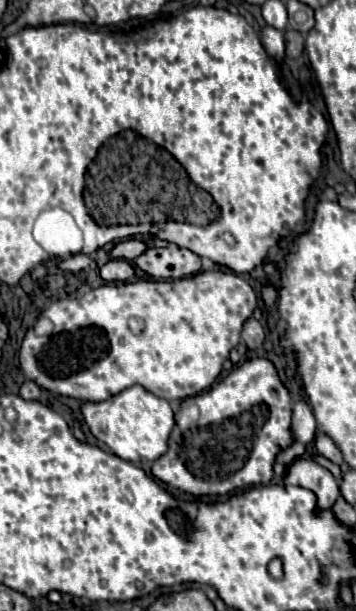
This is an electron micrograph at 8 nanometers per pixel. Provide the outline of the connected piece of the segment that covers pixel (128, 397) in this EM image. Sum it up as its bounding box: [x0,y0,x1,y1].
[82,385,174,463]

